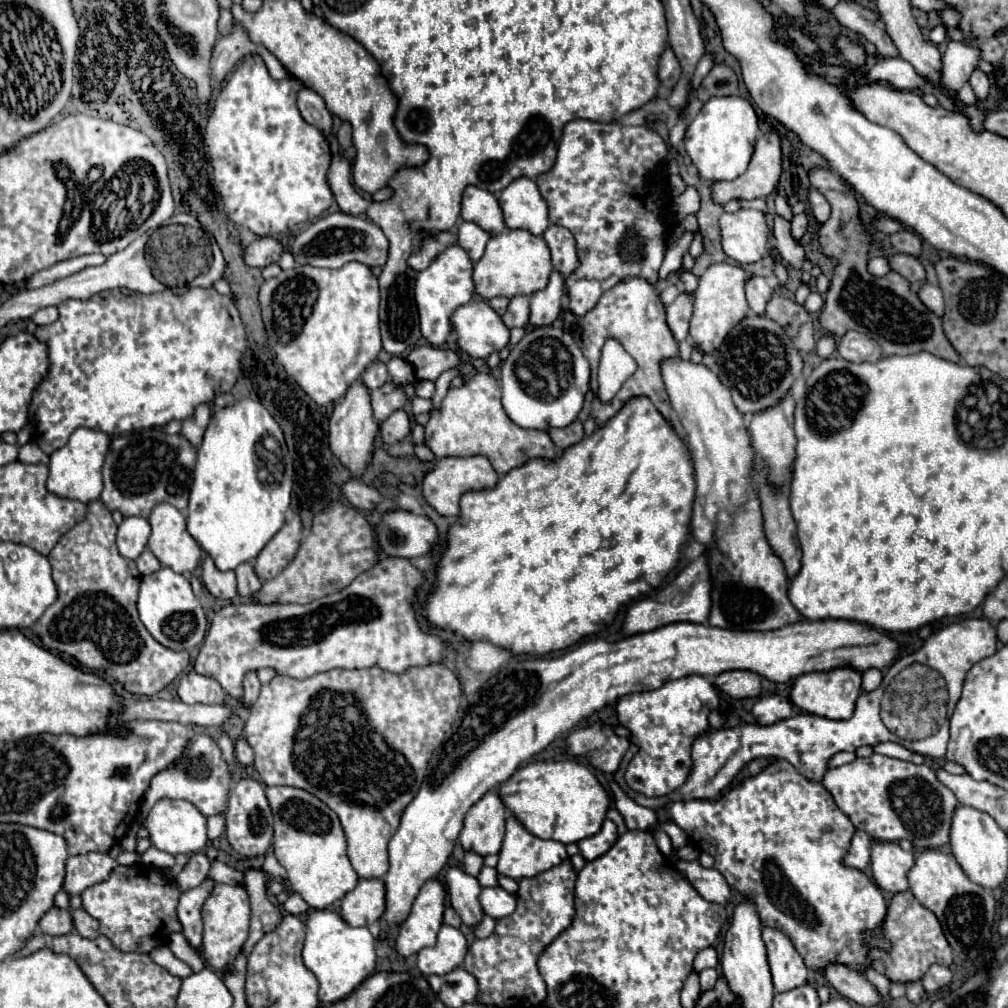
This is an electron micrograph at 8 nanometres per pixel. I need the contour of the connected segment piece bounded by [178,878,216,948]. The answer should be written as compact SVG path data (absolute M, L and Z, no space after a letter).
M206 878L200 886L182 892L178 902L178 920L182 924L182 934L194 948L200 948L202 944L202 906L214 886L216 882Z

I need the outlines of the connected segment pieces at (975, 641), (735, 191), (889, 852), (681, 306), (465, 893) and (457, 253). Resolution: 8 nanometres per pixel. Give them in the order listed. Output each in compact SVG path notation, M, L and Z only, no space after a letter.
M964 618L964 620L958 620L958 622L952 622L936 632L932 632L926 642L922 644L922 648L916 650L916 656L908 656L912 652L905 654L906 656L900 657L896 662L892 664L887 672L895 672L898 674L900 666L906 666L906 664L912 664L912 662L930 662L934 670L938 670L946 682L948 690L948 713L952 713L953 709L962 694L962 684L964 684L964 678L966 678L966 672L968 668L972 668L976 662L992 656L996 652L996 630L994 626L988 622L988 620L982 620L982 618Z
M776 132L762 134L756 140L756 148L748 170L730 182L716 182L712 186L712 198L718 204L726 204L732 198L766 198L778 184L782 166L782 150L780 150L780 136Z
M876 842L872 846L872 876L890 894L906 892L908 868L912 868L914 860L914 854L904 852L898 842Z
M680 294L668 308L666 308L666 320L674 334L674 338L680 342L688 336L688 322L692 318L692 294Z
M452 866L446 872L446 890L450 896L450 904L460 914L466 926L478 924L484 916L484 912L480 912L480 902L478 902L480 888L482 886L478 884L478 880L466 874L458 866Z
M450 244L440 256L436 256L432 260L432 264L418 272L416 276L416 284L414 284L414 298L416 298L416 306L418 306L418 314L420 314L420 328L422 328L422 336L432 342L432 346L440 346L446 342L448 338L448 316L460 306L460 304L468 304L468 300L472 298L472 262L468 258L468 254L458 246L458 244Z

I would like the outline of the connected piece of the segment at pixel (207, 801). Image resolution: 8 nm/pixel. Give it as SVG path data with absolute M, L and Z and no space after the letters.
M196 736L190 740L184 756L180 758L178 764L172 768L166 768L154 776L150 782L148 792L142 798L140 806L140 822L146 820L150 808L160 800L160 798L184 798L192 802L204 816L216 816L226 812L226 802L228 802L228 790L234 780L234 774L228 768L228 762L222 758L222 752L212 736Z

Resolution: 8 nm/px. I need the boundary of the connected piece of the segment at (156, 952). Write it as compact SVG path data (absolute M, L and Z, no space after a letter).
M168 946L154 948L154 950L150 952L150 956L152 956L152 960L154 960L156 964L160 964L162 968L166 968L170 974L174 974L174 976L178 976L178 978L186 978L186 976L192 974L190 966L184 964L182 960L178 960L178 958L170 952Z

